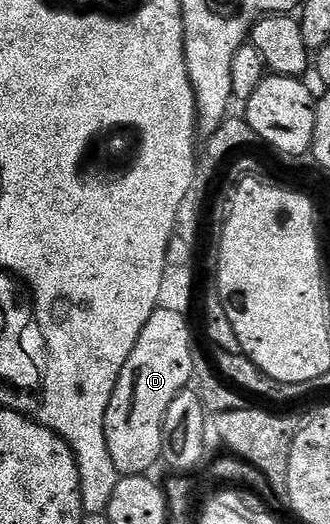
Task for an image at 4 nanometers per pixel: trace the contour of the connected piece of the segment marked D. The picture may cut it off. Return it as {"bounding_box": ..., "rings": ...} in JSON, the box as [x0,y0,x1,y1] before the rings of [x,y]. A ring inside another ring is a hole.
{"bounding_box":[106,306,198,476],"rings":[[[161,306],[157,307],[154,314],[150,314],[146,326],[142,326],[142,334],[138,334],[138,342],[134,342],[134,350],[130,350],[130,358],[126,358],[126,366],[122,366],[122,374],[114,386],[110,406],[106,406],[106,446],[114,466],[125,476],[151,473],[151,468],[161,463],[162,426],[166,410],[170,410],[170,402],[174,402],[174,398],[178,398],[178,394],[193,383],[198,372],[196,360],[192,357],[192,332],[188,329],[188,320],[184,315],[183,311]]]}

